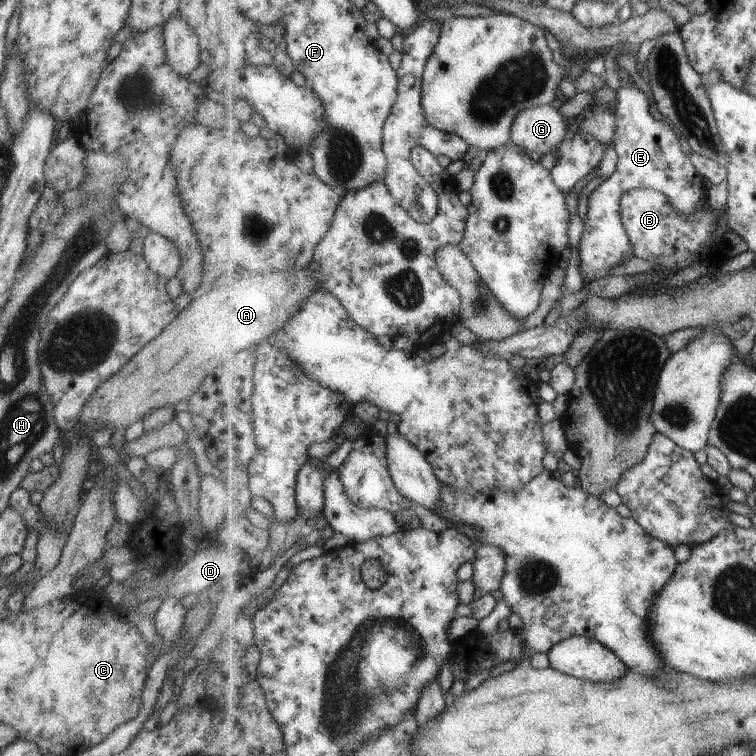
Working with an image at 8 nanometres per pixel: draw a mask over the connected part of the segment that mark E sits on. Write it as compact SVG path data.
M623 75L621 82L615 111L617 128L611 141L619 155L617 170L589 195L587 222L581 236L579 273L585 284L607 276L613 266L633 256L632 243L622 221L621 201L625 192L638 188L655 189L666 194L674 207L685 215L699 210L699 205L707 196L707 189L699 183L699 172L691 162L686 145L675 127L651 116L649 108L652 102L647 94L635 88L628 76Z

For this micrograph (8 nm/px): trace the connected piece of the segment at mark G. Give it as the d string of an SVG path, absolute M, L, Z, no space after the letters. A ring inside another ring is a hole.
M553 105L525 109L513 123L511 140L528 152L552 153L564 141L569 120Z

